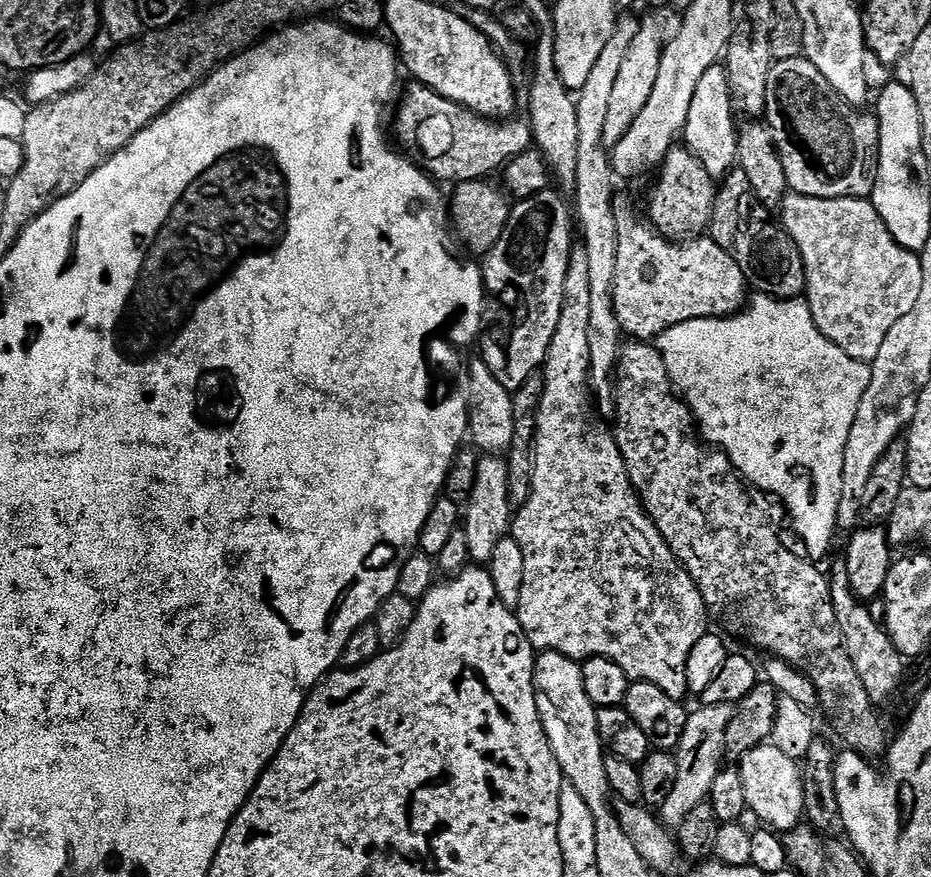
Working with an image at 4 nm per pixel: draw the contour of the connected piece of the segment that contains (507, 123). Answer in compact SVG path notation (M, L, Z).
M412 82L405 92L403 89L402 100L403 96L404 105L396 112L395 143L402 149L403 155L437 182L455 186L471 180L483 180L491 177L491 172L499 173L505 164L518 158L518 154L533 147L532 126L527 119L490 120L442 98L435 90L419 82Z

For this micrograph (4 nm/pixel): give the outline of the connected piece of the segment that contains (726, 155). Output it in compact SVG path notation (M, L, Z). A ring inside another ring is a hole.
M723 63L710 66L706 74L698 81L698 90L694 90L694 102L690 102L690 114L682 133L683 143L706 166L712 179L719 182L737 167L736 163L736 137L738 123L732 117L734 105L732 91L728 81L728 70Z

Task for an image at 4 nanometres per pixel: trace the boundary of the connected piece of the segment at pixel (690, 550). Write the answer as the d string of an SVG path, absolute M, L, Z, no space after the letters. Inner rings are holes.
M648 342L629 345L621 351L614 377L614 435L644 511L704 595L709 617L713 621L721 620L728 627L729 637L737 636L808 676L817 688L819 707L848 747L845 749L863 756L865 761L879 761L887 753L890 736L884 733L876 717L877 705L872 703L870 694L866 694L866 686L862 686L854 662L850 662L850 654L846 654L842 630L838 630L838 618L834 618L829 577L825 573L823 576L810 561L803 560L808 558L799 551L791 552L780 541L767 514L752 504L749 489L728 455L706 446L698 435L692 412L672 387L662 354Z

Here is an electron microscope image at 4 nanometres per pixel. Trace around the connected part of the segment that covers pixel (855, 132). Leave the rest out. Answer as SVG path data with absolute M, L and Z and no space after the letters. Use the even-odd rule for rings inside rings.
M803 56L777 60L766 82L764 116L782 158L786 182L797 196L810 198L871 197L876 185L880 124L871 111L857 111L840 97Z

